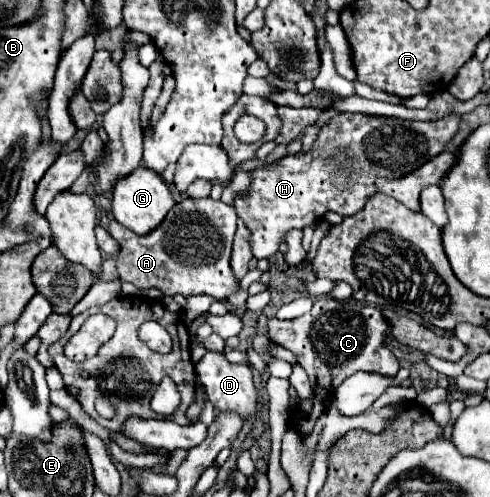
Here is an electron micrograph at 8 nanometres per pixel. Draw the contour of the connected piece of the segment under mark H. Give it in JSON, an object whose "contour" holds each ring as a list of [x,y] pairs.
{"contour":[[[339,113],[321,127],[309,153],[285,155],[269,165],[249,171],[251,185],[235,195],[237,215],[251,229],[251,247],[257,259],[271,259],[285,241],[289,229],[313,225],[327,211],[355,215],[365,199],[375,193],[377,177],[403,177],[439,155],[457,133],[461,117],[447,115],[439,121],[421,123],[399,117],[363,113]]]}

